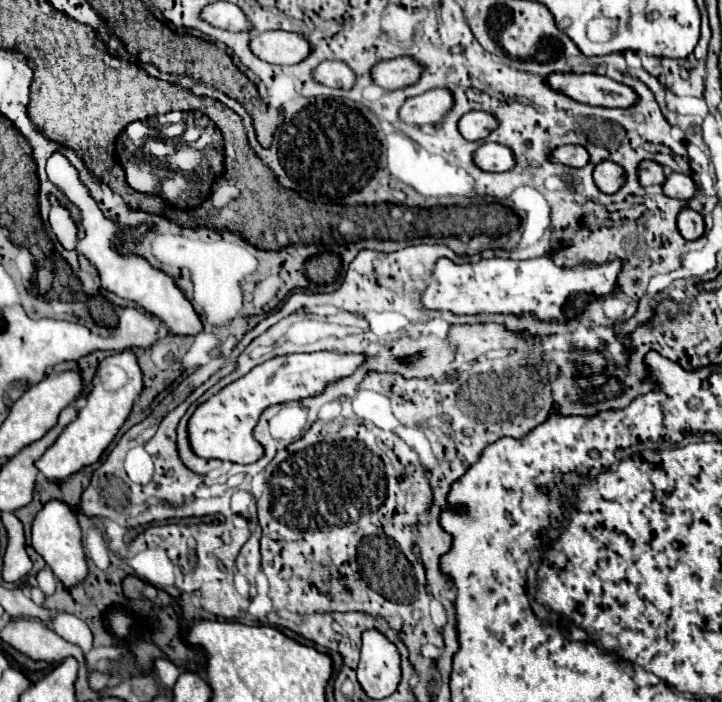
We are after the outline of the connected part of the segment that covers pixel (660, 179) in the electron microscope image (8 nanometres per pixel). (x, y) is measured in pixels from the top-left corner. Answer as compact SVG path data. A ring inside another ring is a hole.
M642 161L640 163L640 185L650 187L650 185L662 185L666 179L662 167L654 161Z

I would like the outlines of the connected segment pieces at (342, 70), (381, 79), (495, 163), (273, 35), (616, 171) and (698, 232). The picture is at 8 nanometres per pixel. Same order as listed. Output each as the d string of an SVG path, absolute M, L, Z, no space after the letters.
M322 61L314 69L314 79L326 87L338 87L338 89L350 89L354 85L354 73L352 69L342 61Z
M396 57L396 59L380 61L370 71L372 81L386 91L402 89L406 85L416 83L420 79L420 73L422 67L412 57Z
M484 143L474 151L474 163L476 167L480 167L482 171L490 171L490 173L500 173L500 171L508 171L514 167L514 155L508 147L498 145L498 143Z
M266 31L250 39L250 51L266 63L294 65L300 63L312 49L302 35L288 31Z
M600 161L594 167L592 177L602 193L616 193L624 183L624 169L612 161Z
M682 209L676 217L676 227L680 231L680 235L688 241L694 241L698 237L704 235L704 219L700 213L692 211L692 209Z

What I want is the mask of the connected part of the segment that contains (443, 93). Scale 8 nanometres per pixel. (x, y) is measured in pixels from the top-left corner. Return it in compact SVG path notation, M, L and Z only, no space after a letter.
M430 89L422 95L408 97L400 107L400 119L414 125L436 125L450 111L452 95L448 89Z

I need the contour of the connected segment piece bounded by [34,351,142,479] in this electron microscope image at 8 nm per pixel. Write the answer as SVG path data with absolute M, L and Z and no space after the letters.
M122 351L100 361L96 375L92 377L92 391L86 397L86 405L78 411L78 417L60 433L60 437L44 451L34 463L46 479L66 479L86 465L100 459L104 449L112 443L118 429L130 415L134 399L142 391L142 371L132 351Z

